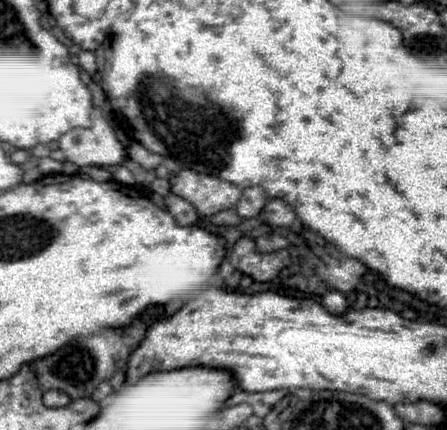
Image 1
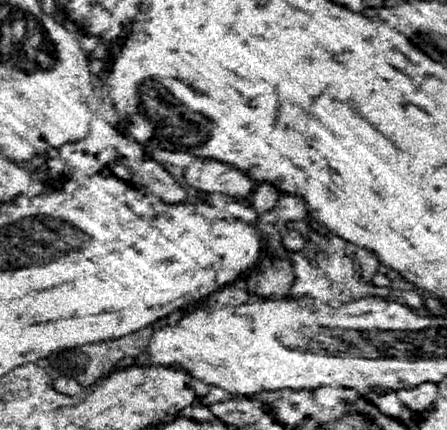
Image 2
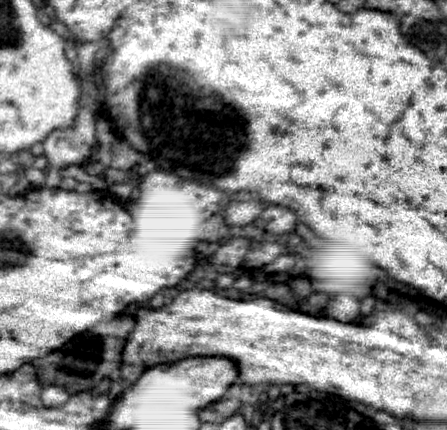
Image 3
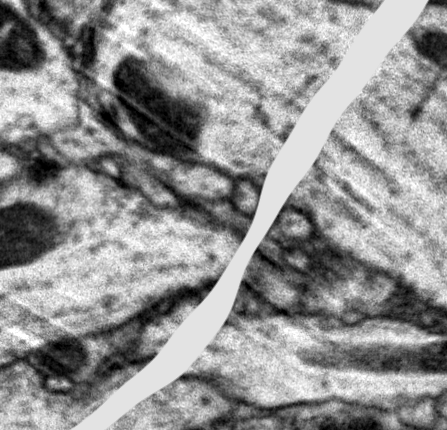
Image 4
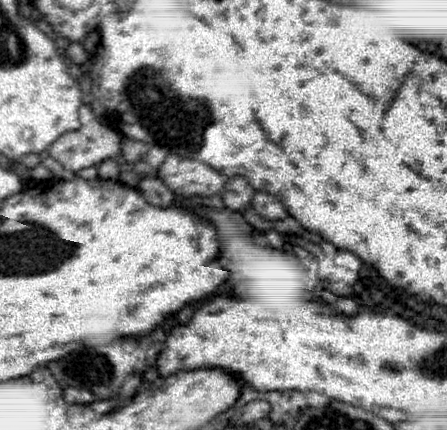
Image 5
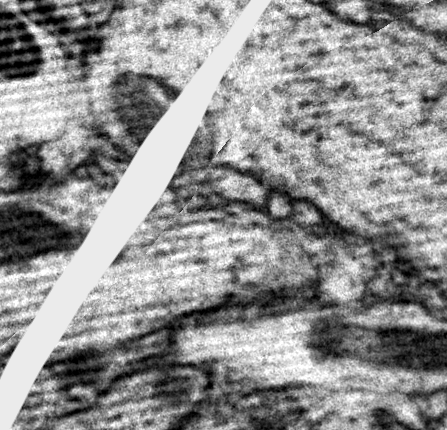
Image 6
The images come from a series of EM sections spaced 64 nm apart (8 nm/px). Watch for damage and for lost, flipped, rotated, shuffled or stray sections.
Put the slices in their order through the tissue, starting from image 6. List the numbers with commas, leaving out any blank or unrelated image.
6, 2, 4, 5, 1, 3

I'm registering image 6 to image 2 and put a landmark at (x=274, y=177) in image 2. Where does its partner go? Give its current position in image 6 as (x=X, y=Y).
(x=283, y=182)

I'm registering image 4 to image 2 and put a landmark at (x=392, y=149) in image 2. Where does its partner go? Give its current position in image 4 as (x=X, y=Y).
(x=405, y=161)

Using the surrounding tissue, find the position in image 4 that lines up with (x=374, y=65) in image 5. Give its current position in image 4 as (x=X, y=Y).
(x=396, y=80)

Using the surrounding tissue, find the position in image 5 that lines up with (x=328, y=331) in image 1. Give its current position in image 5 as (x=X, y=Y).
(x=338, y=338)

